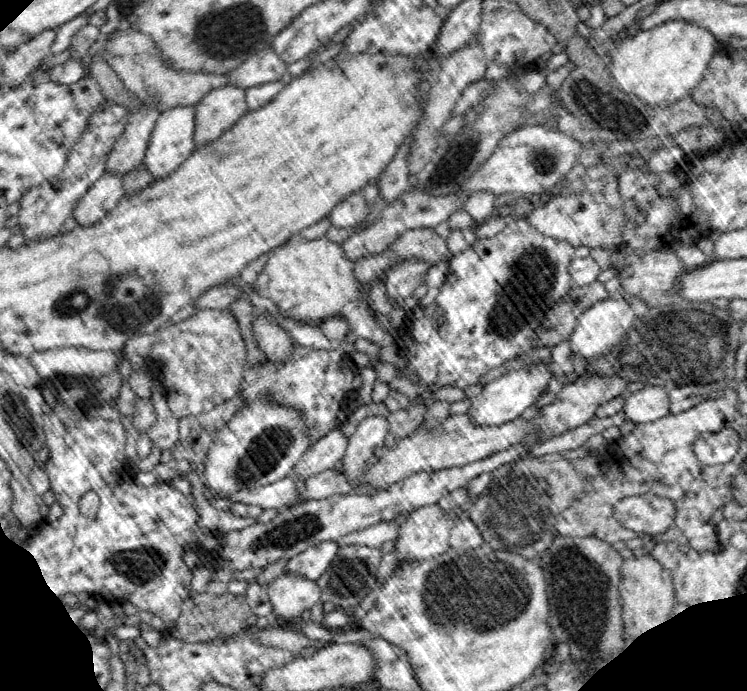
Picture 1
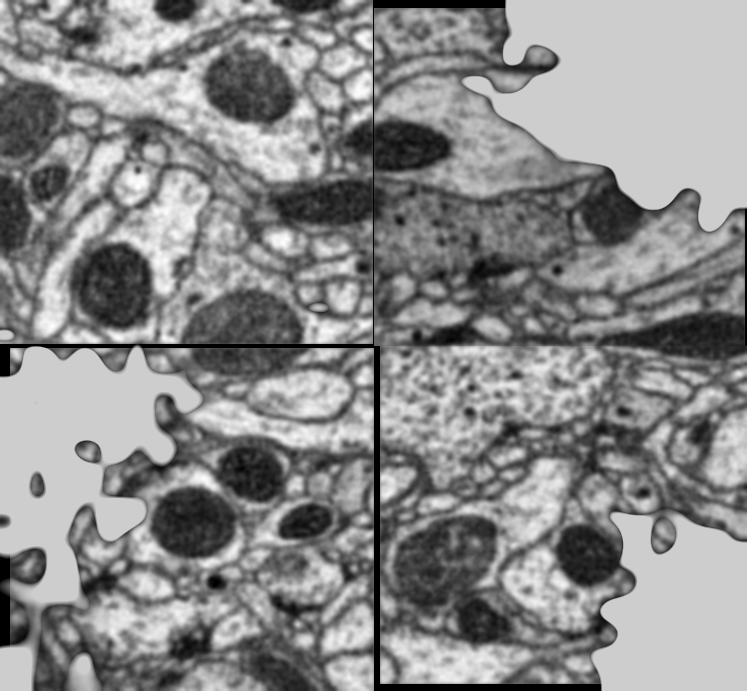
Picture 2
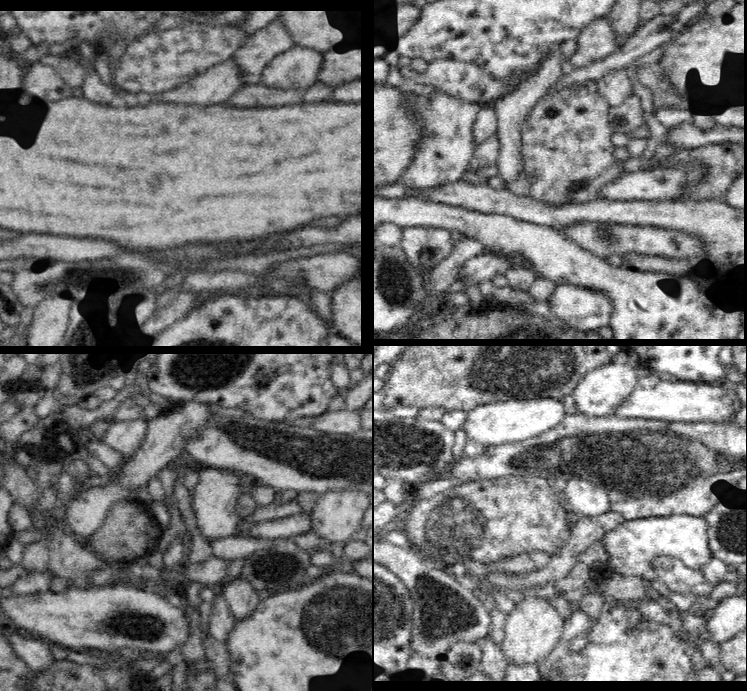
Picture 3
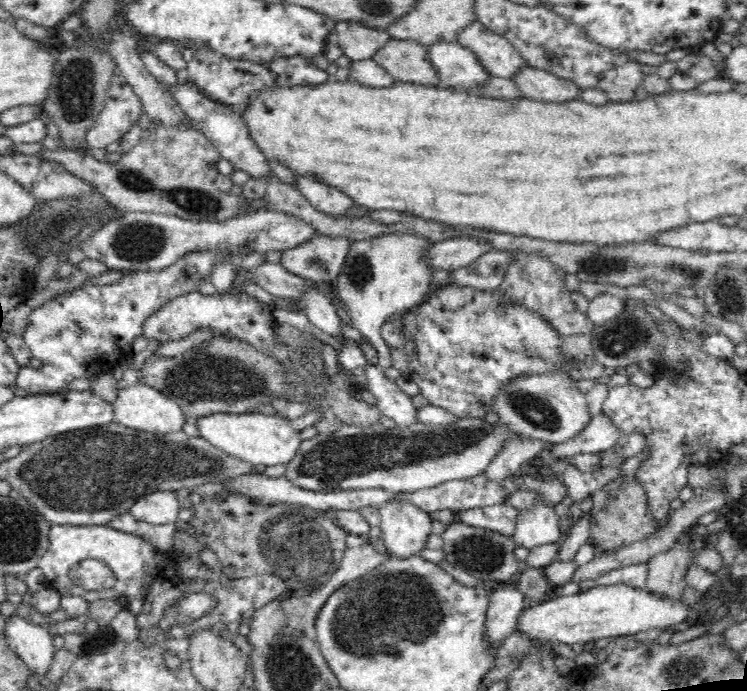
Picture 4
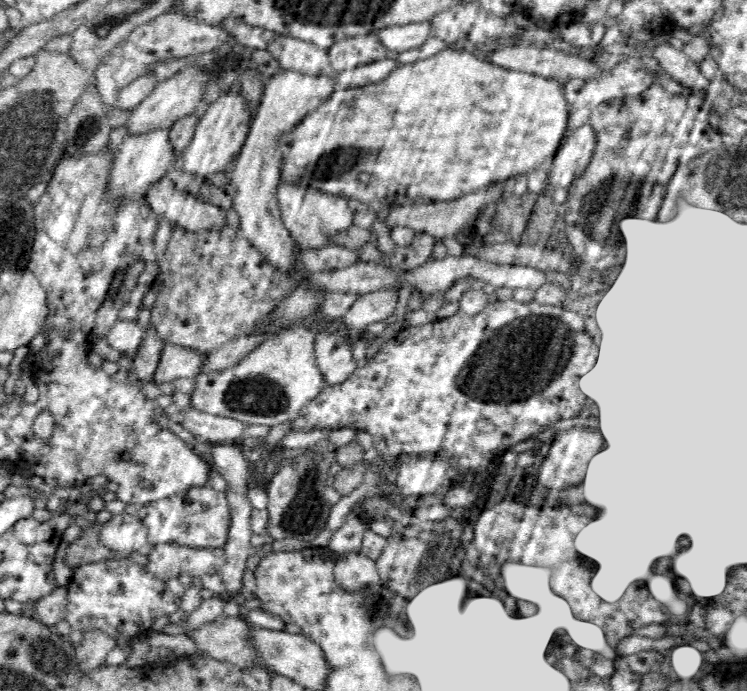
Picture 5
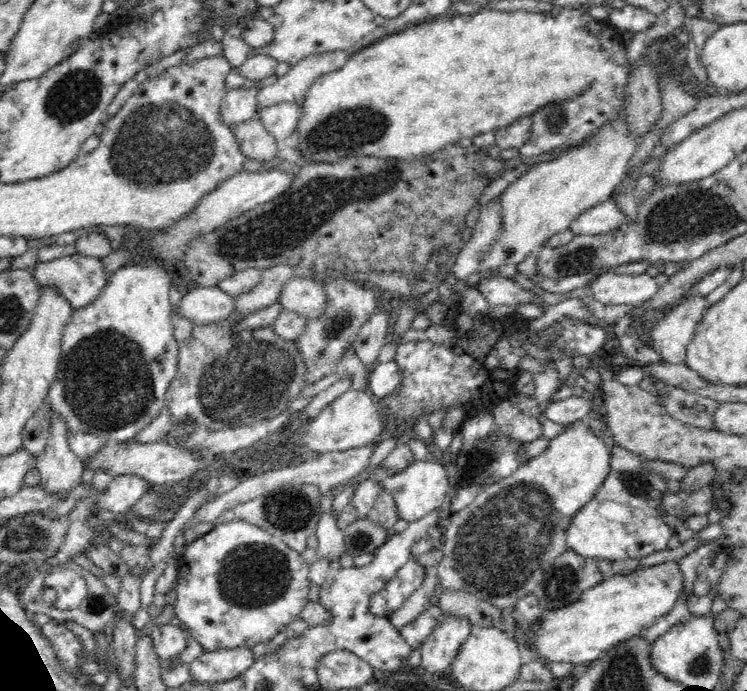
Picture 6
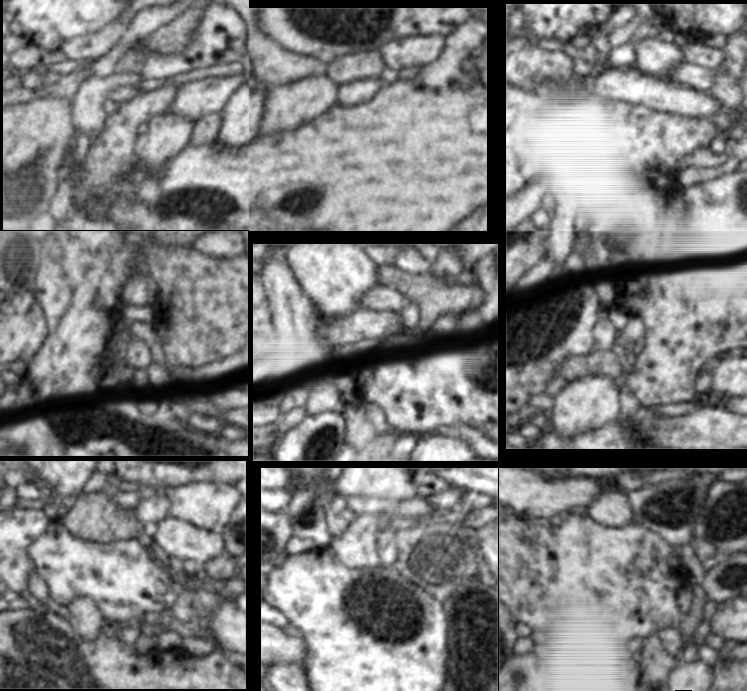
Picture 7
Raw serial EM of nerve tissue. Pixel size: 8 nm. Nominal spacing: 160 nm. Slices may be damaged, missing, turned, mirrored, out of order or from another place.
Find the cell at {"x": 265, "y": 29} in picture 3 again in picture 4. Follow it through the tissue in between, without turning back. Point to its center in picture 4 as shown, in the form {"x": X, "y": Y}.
{"x": 499, "y": 59}

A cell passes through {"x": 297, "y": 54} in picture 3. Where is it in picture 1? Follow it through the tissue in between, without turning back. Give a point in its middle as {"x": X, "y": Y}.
{"x": 173, "y": 140}

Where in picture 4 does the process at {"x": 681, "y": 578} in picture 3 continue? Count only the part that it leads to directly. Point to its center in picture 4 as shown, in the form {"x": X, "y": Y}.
{"x": 90, "y": 575}

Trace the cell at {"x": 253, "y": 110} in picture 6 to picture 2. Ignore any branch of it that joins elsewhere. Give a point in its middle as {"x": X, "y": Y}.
{"x": 338, "y": 63}

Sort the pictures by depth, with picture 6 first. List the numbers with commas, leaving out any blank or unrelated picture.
6, 2, 5, 7, 1, 4, 3

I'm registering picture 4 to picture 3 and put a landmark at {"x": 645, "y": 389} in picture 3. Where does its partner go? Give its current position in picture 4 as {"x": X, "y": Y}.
{"x": 99, "y": 399}

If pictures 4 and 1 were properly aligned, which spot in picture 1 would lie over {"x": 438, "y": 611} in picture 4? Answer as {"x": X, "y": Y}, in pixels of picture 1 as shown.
{"x": 420, "y": 615}

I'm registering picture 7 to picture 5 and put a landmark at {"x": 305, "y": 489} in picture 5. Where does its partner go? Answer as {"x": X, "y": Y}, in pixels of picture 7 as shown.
{"x": 313, "y": 479}

